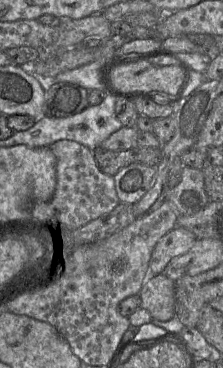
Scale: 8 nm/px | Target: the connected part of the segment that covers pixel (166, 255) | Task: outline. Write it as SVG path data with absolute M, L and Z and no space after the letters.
M175 227L169 231L157 242L152 251L149 275L163 273L170 260L190 250L196 240L196 236L183 227Z

